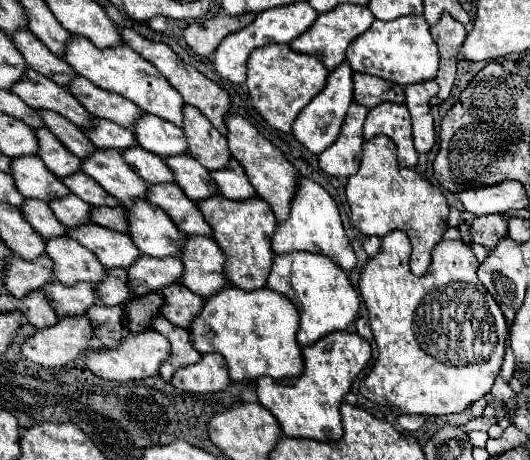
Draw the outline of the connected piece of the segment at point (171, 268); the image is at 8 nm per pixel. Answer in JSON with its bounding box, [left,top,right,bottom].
[127,254,183,296]

